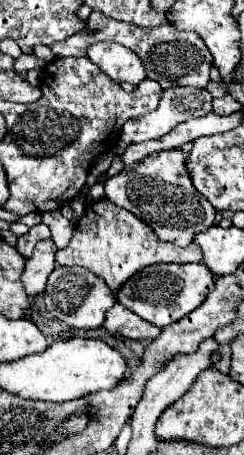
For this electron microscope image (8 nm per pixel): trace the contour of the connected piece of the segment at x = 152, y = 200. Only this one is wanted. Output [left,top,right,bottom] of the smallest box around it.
[104,150,216,246]

